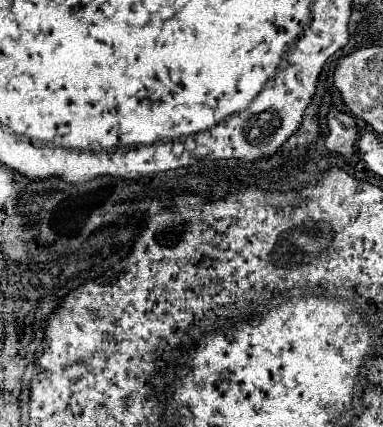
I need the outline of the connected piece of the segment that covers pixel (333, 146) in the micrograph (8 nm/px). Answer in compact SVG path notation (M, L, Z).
M329 105L325 121L327 121L327 139L325 139L327 149L343 157L351 157L355 143L359 139L359 127L355 125L355 121L347 113L341 113L335 105Z

